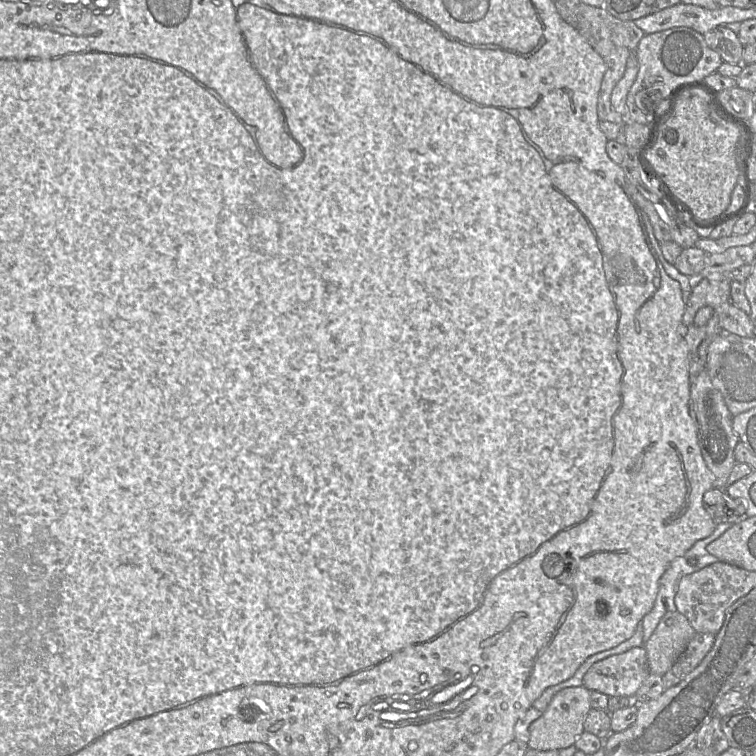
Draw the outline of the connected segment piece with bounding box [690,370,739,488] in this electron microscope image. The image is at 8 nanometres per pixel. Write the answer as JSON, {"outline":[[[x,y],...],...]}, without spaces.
{"outline":[[[703,370],[690,385],[690,415],[695,423],[700,450],[709,470],[715,476],[715,486],[726,488],[736,462],[734,449],[739,437],[732,427],[733,415],[721,392],[713,385],[707,370]]]}

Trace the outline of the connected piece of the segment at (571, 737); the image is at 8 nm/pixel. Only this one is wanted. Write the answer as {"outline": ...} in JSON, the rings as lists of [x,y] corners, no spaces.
{"outline":[[[584,686],[560,690],[554,695],[541,716],[530,724],[528,748],[545,751],[561,750],[573,746],[584,732],[584,720],[591,709],[590,691]]]}

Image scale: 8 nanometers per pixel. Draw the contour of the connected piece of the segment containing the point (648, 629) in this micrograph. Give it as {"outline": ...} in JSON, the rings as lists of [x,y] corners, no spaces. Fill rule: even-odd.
{"outline":[[[731,522],[716,524],[714,531],[709,536],[695,542],[684,555],[675,558],[669,564],[660,579],[659,590],[654,605],[650,612],[641,620],[644,644],[651,637],[662,617],[668,612],[677,611],[674,599],[680,580],[685,575],[719,561],[717,557],[707,551],[707,545],[723,534],[733,524]]]}

